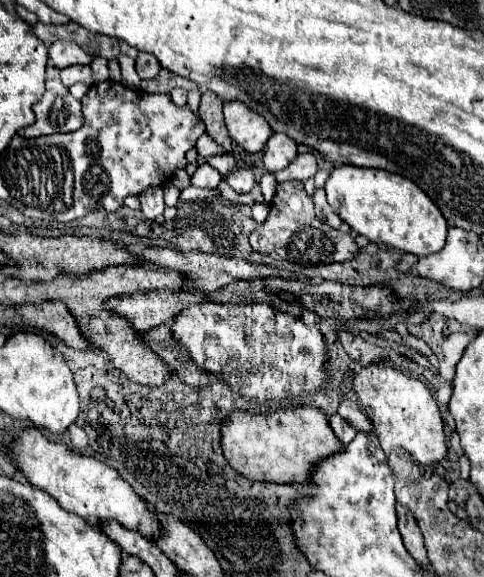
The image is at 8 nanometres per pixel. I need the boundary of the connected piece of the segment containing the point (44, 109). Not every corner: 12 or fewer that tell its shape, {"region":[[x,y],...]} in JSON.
{"region":[[47,68],[45,92],[33,106],[37,122],[27,138],[75,132],[81,102]]}

